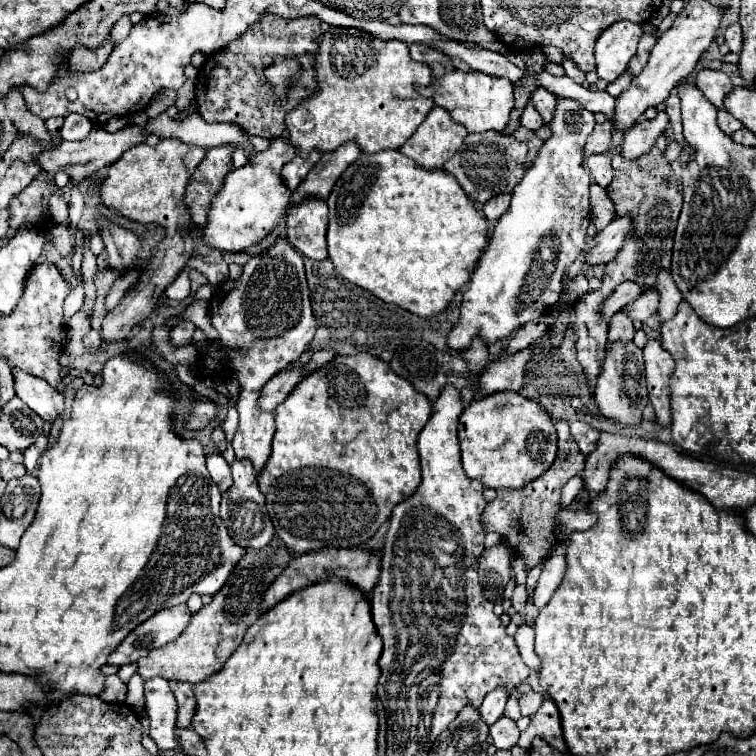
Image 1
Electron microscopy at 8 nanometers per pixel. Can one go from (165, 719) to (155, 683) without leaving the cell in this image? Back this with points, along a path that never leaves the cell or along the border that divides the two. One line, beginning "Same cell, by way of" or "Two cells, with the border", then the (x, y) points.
Same cell, by way of (162, 690)

